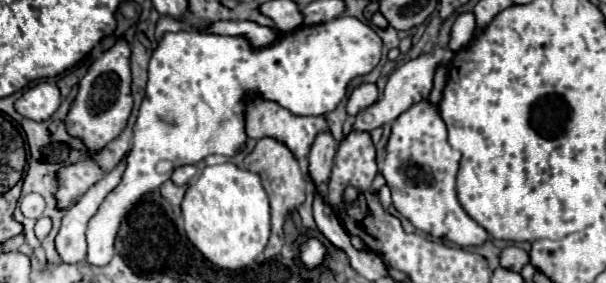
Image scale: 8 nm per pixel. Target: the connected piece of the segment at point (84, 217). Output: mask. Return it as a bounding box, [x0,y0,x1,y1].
[56,165,124,263]

